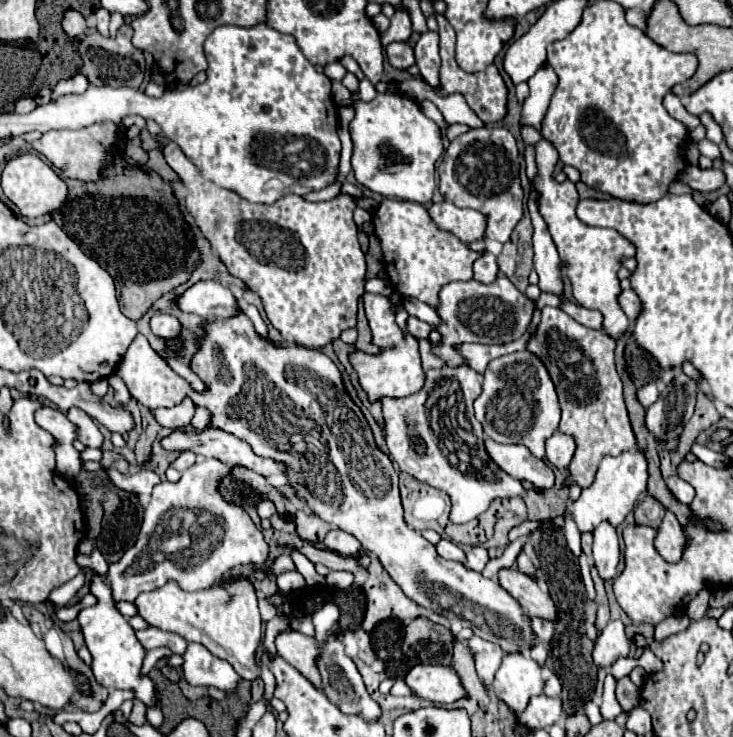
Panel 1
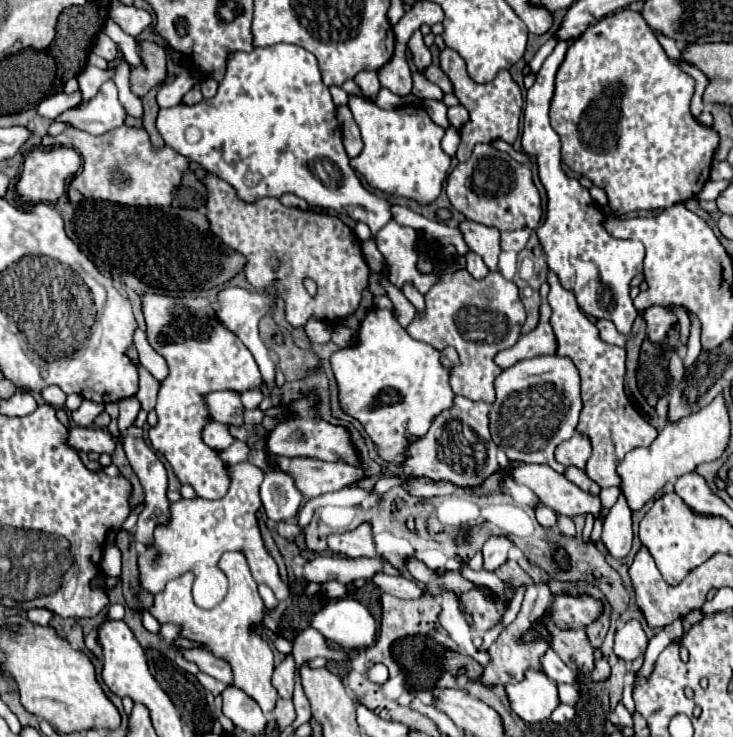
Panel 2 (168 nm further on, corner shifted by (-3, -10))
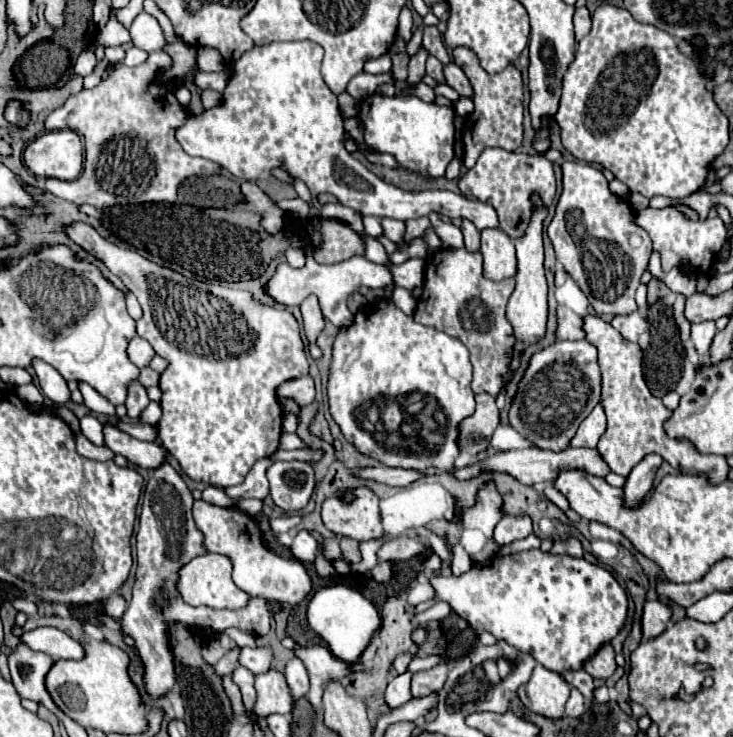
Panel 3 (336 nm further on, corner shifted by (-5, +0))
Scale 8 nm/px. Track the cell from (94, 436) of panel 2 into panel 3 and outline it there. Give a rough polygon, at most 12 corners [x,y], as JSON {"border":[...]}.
{"border":[[103,425],[105,445],[143,469],[165,461],[163,447]]}

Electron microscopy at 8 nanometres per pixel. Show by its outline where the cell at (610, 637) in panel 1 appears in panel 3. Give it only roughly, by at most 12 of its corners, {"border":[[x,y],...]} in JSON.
{"border":[[645,601],[643,639],[661,635],[671,611],[663,601]]}

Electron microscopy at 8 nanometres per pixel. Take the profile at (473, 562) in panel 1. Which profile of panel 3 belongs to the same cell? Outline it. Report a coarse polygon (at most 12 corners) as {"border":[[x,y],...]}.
{"border":[[503,517],[493,531],[497,545],[531,535],[531,519]]}

